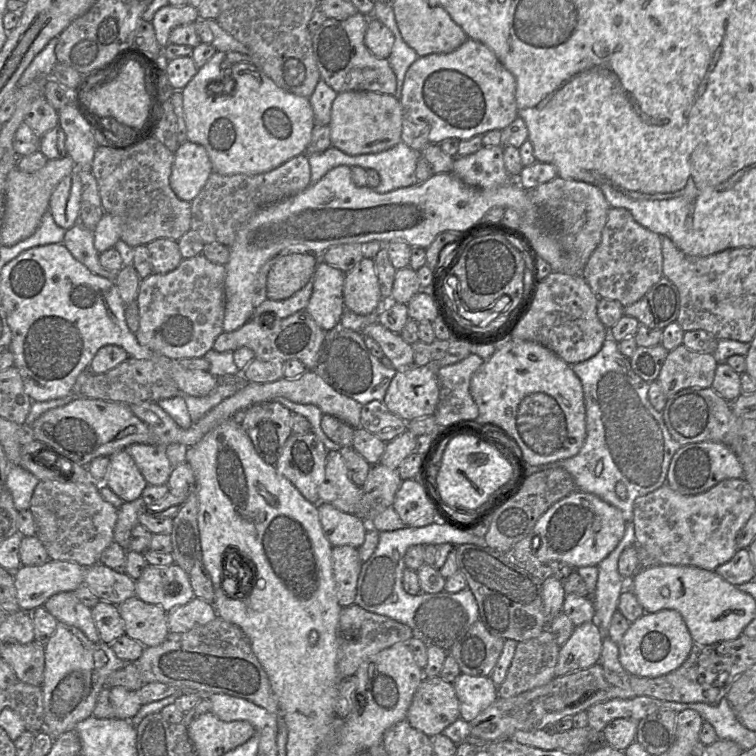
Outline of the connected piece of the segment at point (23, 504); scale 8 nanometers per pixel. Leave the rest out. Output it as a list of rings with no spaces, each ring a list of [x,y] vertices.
[[[9,465],[4,487],[11,493],[18,511],[30,507],[30,501],[39,479],[20,465]]]

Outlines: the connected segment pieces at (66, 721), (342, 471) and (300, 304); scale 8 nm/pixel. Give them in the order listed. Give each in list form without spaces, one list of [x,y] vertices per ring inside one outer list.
[[[58,622],[55,632],[45,645],[42,731],[55,739],[73,730],[78,722],[92,716],[97,697],[106,686],[107,677],[129,663],[133,662],[119,659],[109,644],[92,642],[79,628]]]
[[[339,450],[327,453],[324,479],[318,487],[318,498],[320,502],[328,503],[342,512],[359,515],[362,490],[349,479]]]
[[[314,275],[302,289],[291,297],[279,301],[266,299],[258,307],[254,308],[253,318],[259,318],[265,313],[271,313],[275,318],[284,319],[305,310],[312,294],[313,283]]]

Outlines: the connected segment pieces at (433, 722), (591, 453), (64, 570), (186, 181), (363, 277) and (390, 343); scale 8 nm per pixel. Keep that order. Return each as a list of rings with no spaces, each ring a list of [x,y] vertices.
[[[440,676],[424,677],[407,710],[409,724],[432,737],[458,718],[459,700],[453,684]]]
[[[612,337],[605,340],[595,356],[571,366],[584,391],[586,439],[578,454],[548,463],[549,469],[562,468],[569,472],[576,490],[592,493],[615,506],[627,522],[618,546],[597,565],[598,579],[592,596],[595,617],[592,622],[597,624],[605,638],[613,614],[618,610],[620,595],[626,590],[626,579],[618,571],[619,558],[626,548],[636,545],[634,502],[666,483],[671,460],[682,446],[669,433],[662,412],[651,405],[648,398],[650,383],[633,371],[629,358],[621,354],[618,342]]]
[[[52,559],[38,566],[21,565],[14,572],[20,609],[31,613],[54,594],[74,592],[84,583],[85,569],[75,562]]]
[[[186,141],[174,153],[170,187],[180,200],[192,202],[212,172],[206,149],[200,144]]]
[[[363,257],[345,273],[343,283],[344,307],[358,315],[368,315],[385,304],[380,293],[374,259]]]
[[[379,322],[367,325],[361,333],[363,337],[370,337],[378,343],[396,370],[414,365],[413,349],[402,339],[399,333],[390,331]]]

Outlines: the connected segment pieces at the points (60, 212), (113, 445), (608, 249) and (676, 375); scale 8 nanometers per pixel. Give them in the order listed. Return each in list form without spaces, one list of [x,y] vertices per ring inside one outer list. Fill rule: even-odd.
[[[78,170],[63,178],[53,191],[49,211],[56,224],[69,230],[78,221],[82,199],[82,184]]]
[[[77,396],[67,405],[47,410],[33,422],[31,428],[35,440],[82,466],[87,466],[99,456],[110,457],[131,444],[154,444],[153,434],[134,415],[129,405],[83,396]]]
[[[611,207],[601,241],[587,261],[582,277],[598,298],[618,301],[623,307],[637,302],[663,277],[660,236],[641,226],[627,210]]]
[[[680,345],[668,352],[656,381],[667,398],[687,388],[709,388],[717,365],[713,354],[691,351]]]

